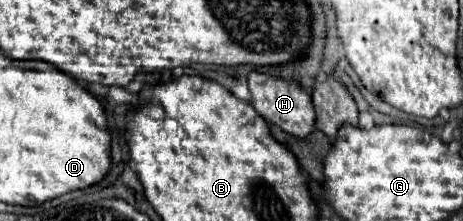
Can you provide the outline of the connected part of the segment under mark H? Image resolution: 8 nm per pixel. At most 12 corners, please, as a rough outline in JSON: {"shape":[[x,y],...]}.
{"shape":[[265,73],[249,75],[251,105],[293,135],[315,131],[309,95]]}

